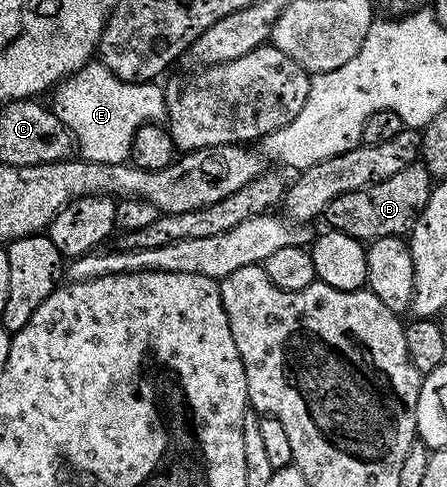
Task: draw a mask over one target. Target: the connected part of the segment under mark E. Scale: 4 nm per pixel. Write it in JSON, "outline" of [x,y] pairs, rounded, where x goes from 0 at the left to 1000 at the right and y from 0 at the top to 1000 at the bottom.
{"outline":[[[224,119],[170,146],[159,166],[177,179],[159,179],[150,201],[119,224],[150,271],[161,318],[190,318],[219,339],[282,339],[300,318],[311,265],[362,253],[376,240],[371,189],[358,170],[280,170]]]}

